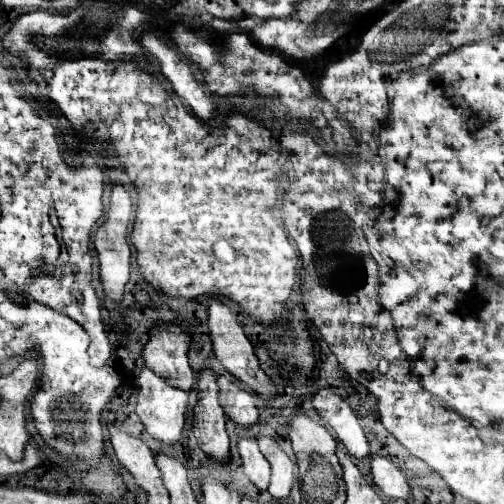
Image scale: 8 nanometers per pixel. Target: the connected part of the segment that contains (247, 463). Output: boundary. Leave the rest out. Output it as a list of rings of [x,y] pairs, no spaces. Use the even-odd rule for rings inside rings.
[[[247,430],[237,434],[237,448],[239,448],[241,460],[243,460],[243,470],[245,470],[247,478],[257,488],[267,490],[267,486],[269,486],[269,462],[259,452],[255,438]]]

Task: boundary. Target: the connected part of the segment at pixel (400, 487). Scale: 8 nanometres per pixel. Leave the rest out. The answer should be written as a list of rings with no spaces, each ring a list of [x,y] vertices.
[[[371,454],[371,474],[373,482],[381,488],[385,496],[391,498],[409,498],[409,478],[407,474],[397,468],[391,458],[381,454]]]

